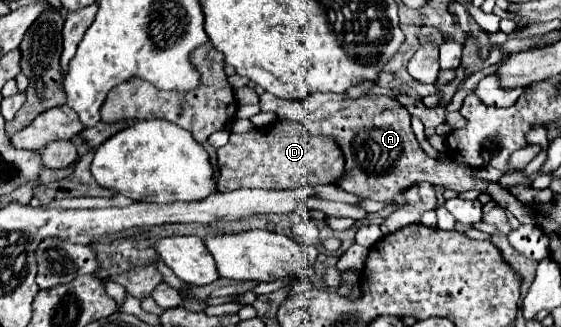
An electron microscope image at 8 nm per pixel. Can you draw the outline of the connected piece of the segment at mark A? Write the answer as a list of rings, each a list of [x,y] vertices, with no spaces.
[[[264,93],[260,95],[260,109],[274,111],[278,113],[278,117],[294,119],[302,123],[312,135],[334,137],[346,157],[346,175],[338,181],[338,187],[362,199],[392,201],[392,197],[396,193],[402,193],[408,185],[428,181],[432,185],[442,185],[446,189],[456,189],[460,193],[468,189],[486,189],[490,197],[494,197],[494,201],[500,207],[510,209],[510,213],[520,223],[524,225],[536,223],[534,209],[522,205],[506,189],[500,189],[498,183],[474,183],[472,169],[464,167],[464,163],[450,159],[448,161],[430,159],[416,141],[416,135],[410,127],[408,111],[390,95],[362,95],[358,99],[350,99],[338,93],[322,93],[322,95],[310,95],[310,99],[302,103],[290,103],[278,99],[276,95]]]

